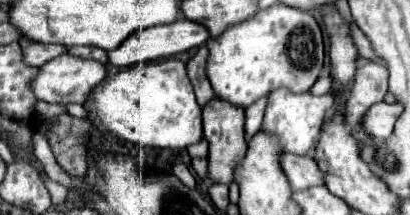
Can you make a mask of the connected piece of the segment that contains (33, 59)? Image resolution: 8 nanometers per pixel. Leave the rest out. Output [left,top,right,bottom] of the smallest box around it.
[25,44,69,66]

